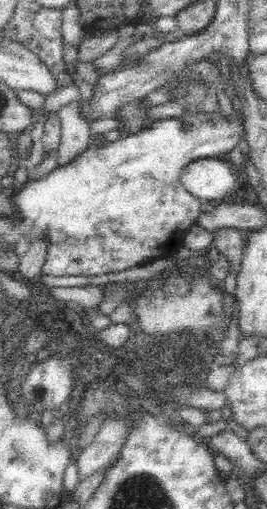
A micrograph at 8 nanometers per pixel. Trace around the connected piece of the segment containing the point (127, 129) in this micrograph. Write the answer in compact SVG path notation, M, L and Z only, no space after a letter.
M147 98L129 99L127 104L119 106L111 117L119 123L119 132L123 135L135 134L149 128L153 123L150 122L151 104Z

